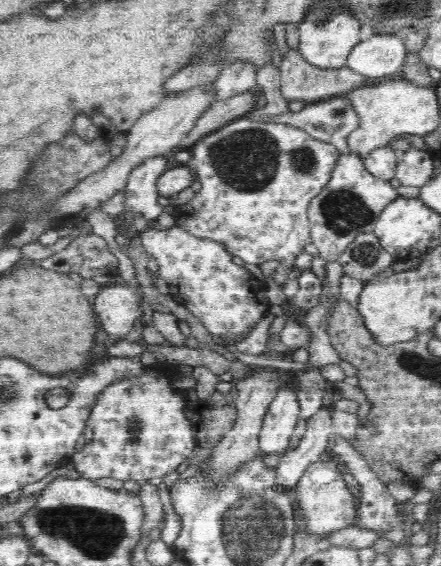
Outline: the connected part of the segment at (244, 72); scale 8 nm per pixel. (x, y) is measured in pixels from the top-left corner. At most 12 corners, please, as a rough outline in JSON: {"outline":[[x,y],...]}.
{"outline":[[238,61],[214,82],[216,100],[256,88],[257,68]]}

